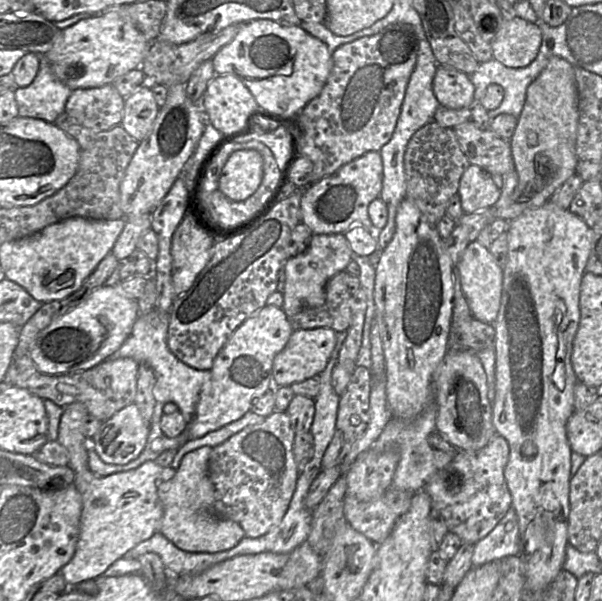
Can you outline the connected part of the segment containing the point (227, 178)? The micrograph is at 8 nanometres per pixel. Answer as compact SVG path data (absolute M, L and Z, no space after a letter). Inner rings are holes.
M249 148L234 151L222 168L219 190L230 200L246 200L260 186L263 166L263 157L257 150Z

